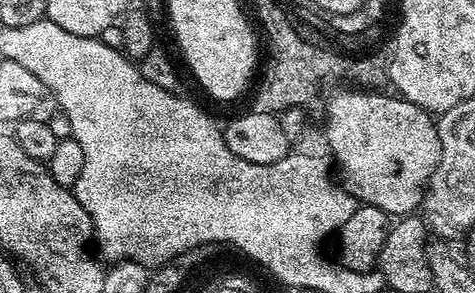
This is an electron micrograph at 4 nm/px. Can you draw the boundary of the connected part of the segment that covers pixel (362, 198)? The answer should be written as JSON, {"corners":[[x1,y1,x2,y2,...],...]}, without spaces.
{"corners":[[360,91,364,93,336,93,328,101,328,114,324,117,324,137,328,140,328,149,336,156,336,161,340,164,340,177,345,189,351,197,355,197,357,202,365,205,373,205,378,207,383,213,389,215,408,215,419,207,420,201,425,200,426,190,428,188,428,180,432,178,434,167,440,158,440,140,438,139,438,131,436,130,436,122,433,114,427,113,426,110,420,109,414,103,405,101,399,95,391,95,387,97,384,93,370,93,374,91]]}

